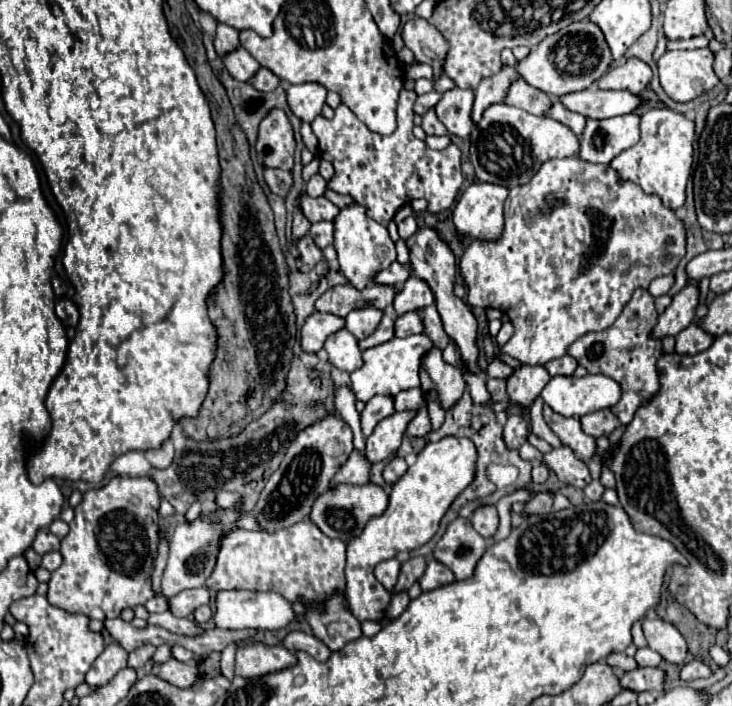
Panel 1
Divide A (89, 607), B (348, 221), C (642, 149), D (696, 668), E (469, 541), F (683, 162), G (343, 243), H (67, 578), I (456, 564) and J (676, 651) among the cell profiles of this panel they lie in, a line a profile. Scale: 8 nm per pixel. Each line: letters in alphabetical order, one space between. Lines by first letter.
A H
B G
C F
D
E I
J

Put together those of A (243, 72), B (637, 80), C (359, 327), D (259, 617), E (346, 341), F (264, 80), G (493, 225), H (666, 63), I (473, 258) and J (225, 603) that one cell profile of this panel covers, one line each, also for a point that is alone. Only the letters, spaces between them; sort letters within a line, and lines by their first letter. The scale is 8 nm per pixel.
A
B
C
D J
E
F
G
H
I

